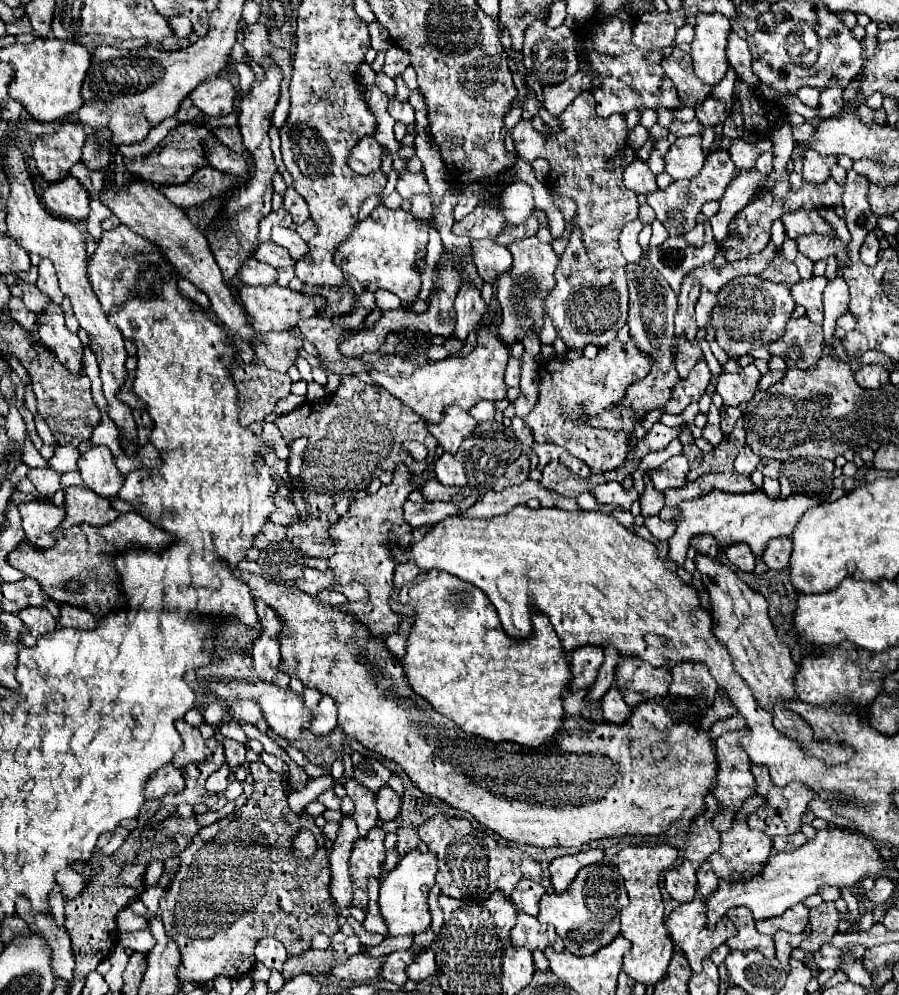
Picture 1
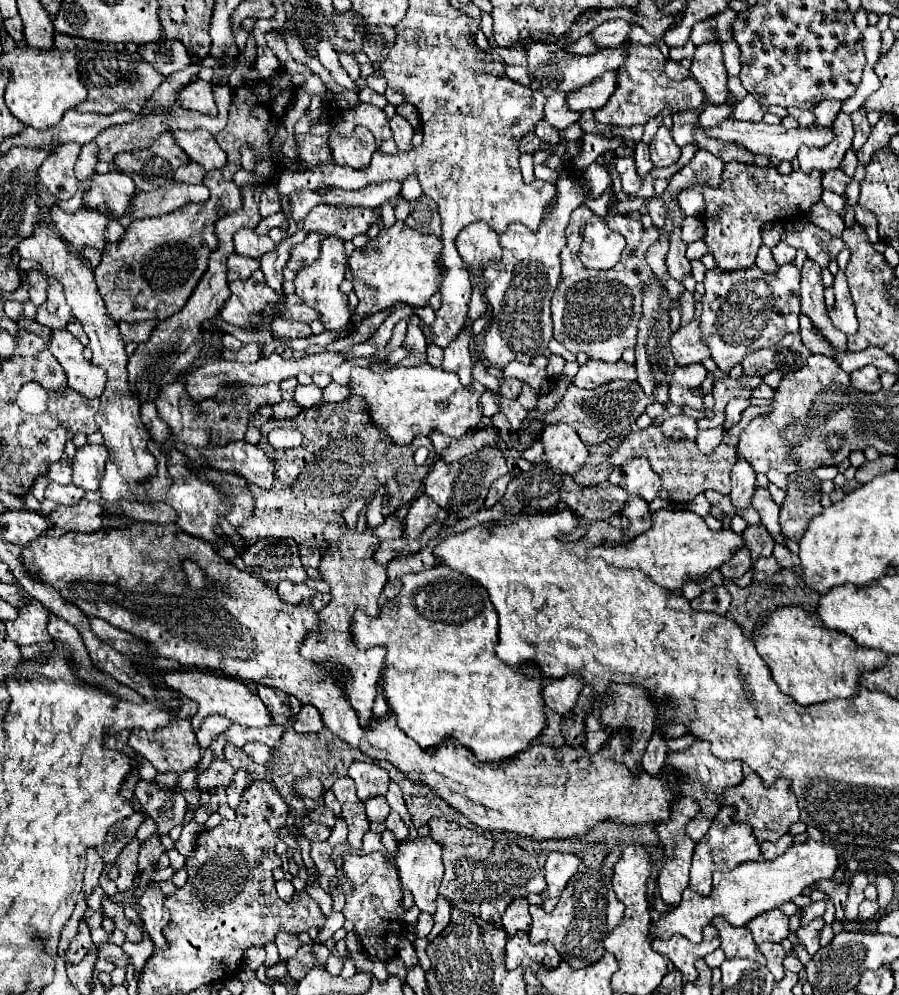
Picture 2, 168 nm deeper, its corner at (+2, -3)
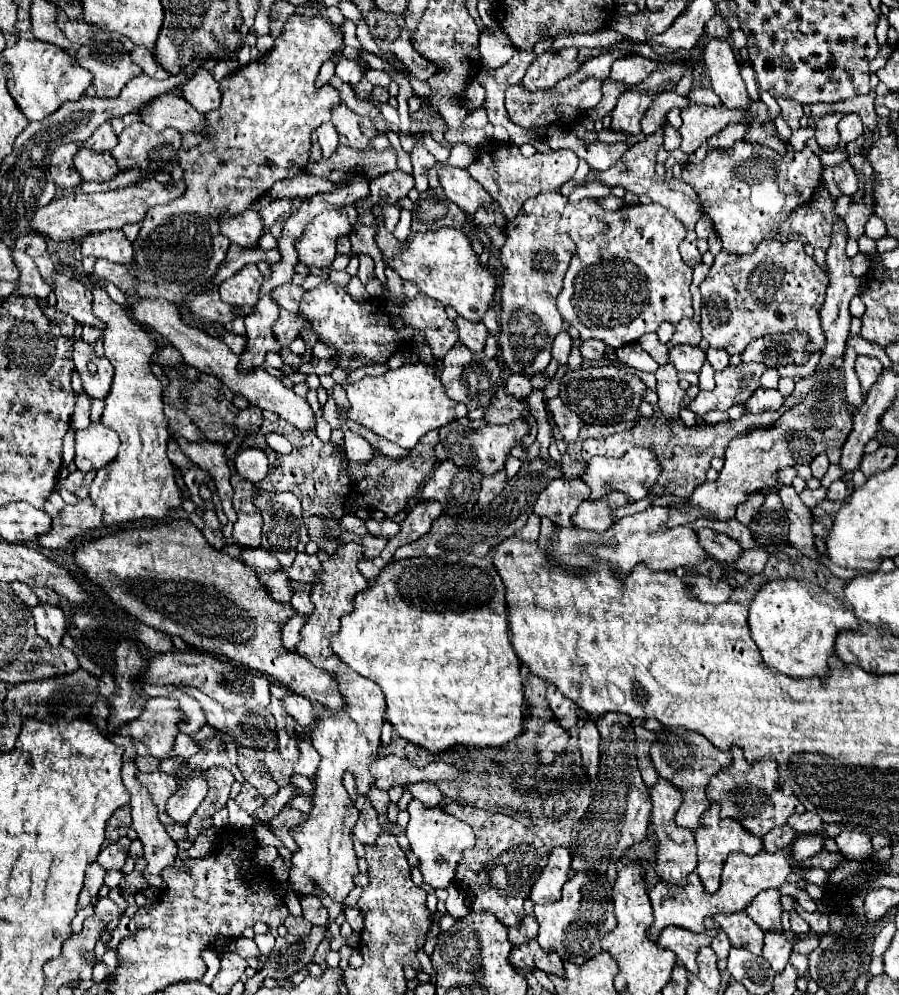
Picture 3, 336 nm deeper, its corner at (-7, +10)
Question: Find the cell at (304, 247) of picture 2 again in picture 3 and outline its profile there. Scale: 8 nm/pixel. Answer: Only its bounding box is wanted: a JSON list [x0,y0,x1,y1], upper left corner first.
[297,209,353,269]

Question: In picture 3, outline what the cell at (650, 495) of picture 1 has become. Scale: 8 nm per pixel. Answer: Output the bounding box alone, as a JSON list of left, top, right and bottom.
[573,493,627,531]

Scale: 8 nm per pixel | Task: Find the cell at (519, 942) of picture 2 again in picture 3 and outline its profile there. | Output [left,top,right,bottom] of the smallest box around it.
[509,939,563,977]

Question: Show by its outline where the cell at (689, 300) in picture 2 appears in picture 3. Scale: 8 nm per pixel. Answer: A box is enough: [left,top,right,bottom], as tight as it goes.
[557,199,693,349]

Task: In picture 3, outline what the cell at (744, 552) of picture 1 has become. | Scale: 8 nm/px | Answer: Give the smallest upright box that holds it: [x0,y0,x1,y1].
[697,529,743,565]

